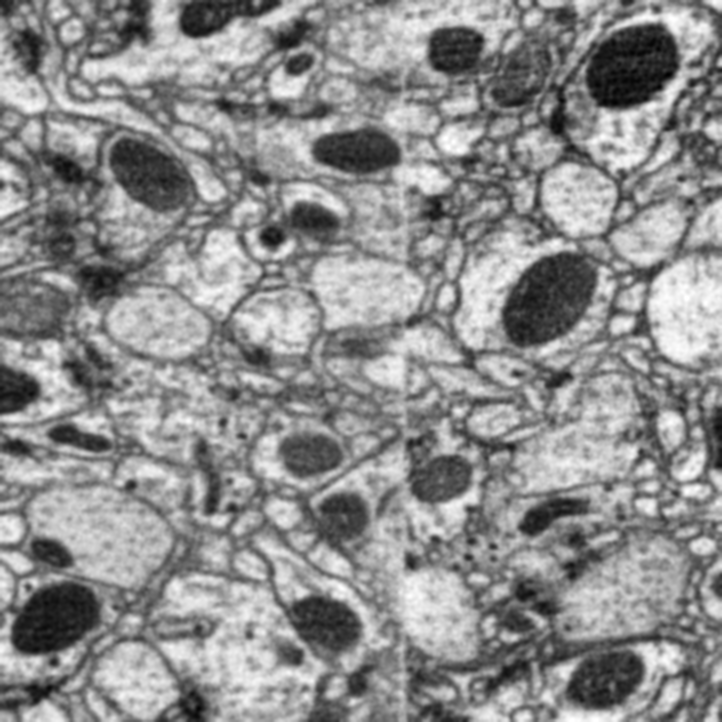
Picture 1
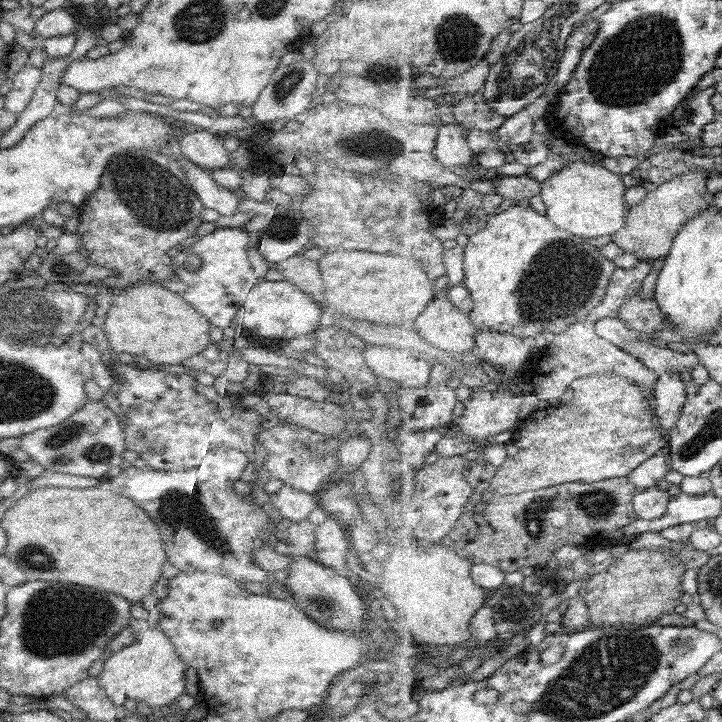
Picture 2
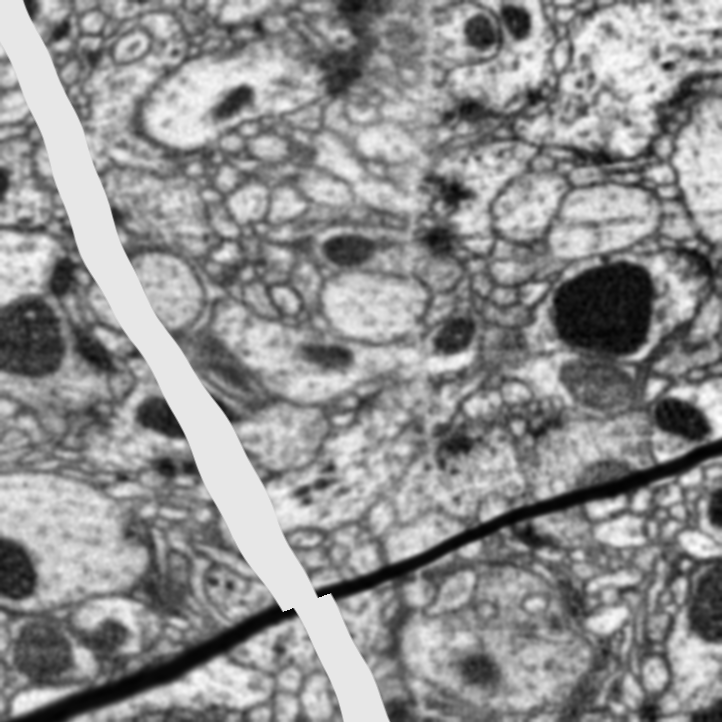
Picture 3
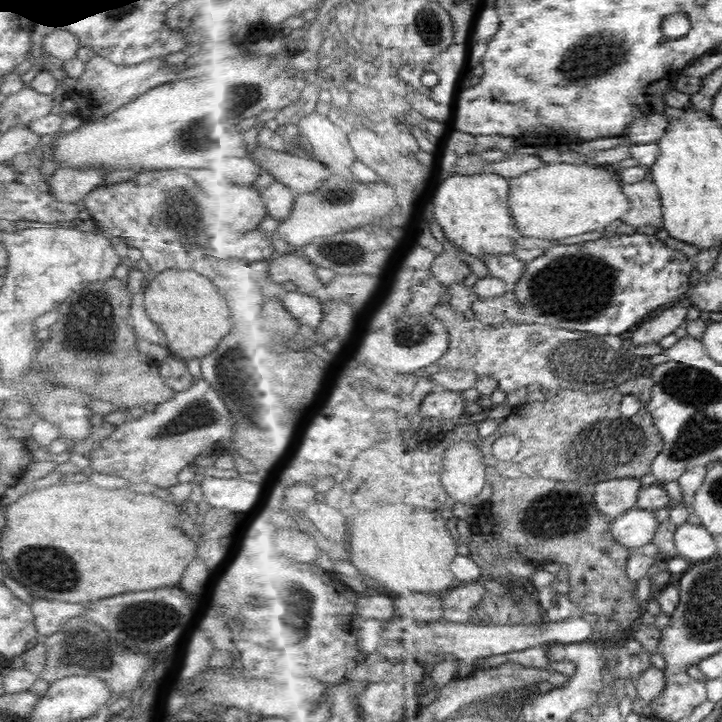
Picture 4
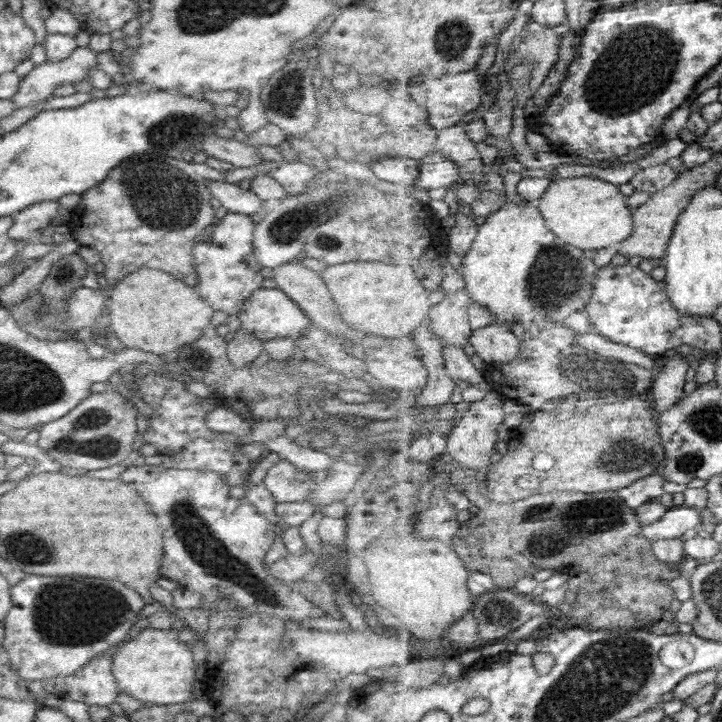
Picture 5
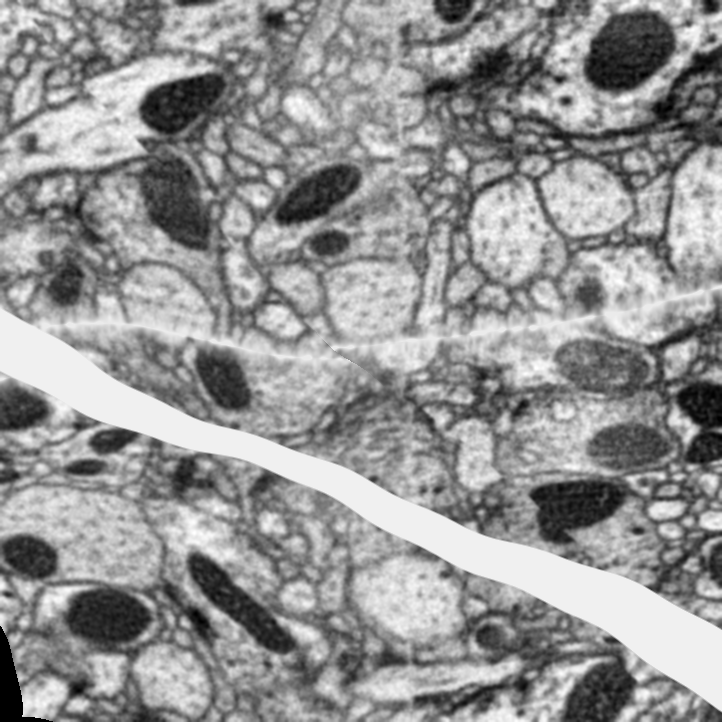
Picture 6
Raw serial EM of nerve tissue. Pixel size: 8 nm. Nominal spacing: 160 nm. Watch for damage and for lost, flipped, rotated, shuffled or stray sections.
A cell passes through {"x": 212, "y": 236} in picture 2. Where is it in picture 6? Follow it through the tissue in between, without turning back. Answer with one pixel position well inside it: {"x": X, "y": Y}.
{"x": 245, "y": 286}

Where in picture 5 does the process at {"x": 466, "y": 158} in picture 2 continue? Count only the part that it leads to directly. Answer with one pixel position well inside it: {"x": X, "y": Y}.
{"x": 437, "y": 173}

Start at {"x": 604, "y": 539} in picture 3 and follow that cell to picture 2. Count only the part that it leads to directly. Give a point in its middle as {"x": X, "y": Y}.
{"x": 683, "y": 508}

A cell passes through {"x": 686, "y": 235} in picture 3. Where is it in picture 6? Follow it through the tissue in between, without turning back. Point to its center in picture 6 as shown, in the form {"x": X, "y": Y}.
{"x": 654, "y": 202}

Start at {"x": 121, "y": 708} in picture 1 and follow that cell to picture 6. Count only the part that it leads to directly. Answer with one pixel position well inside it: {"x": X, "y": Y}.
{"x": 171, "y": 677}

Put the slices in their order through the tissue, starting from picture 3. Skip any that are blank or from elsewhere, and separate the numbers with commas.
3, 4, 6, 5, 2, 1

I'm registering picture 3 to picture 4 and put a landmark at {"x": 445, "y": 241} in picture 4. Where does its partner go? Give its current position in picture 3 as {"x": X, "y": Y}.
{"x": 493, "y": 253}

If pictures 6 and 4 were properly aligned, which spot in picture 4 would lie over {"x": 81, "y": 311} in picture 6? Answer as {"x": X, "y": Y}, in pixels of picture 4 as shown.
{"x": 111, "y": 322}

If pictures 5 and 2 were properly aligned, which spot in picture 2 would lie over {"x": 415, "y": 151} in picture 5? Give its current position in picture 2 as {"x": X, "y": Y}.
{"x": 418, "y": 143}

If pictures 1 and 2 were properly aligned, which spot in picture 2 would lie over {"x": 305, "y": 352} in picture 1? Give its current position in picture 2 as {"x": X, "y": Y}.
{"x": 308, "y": 344}

